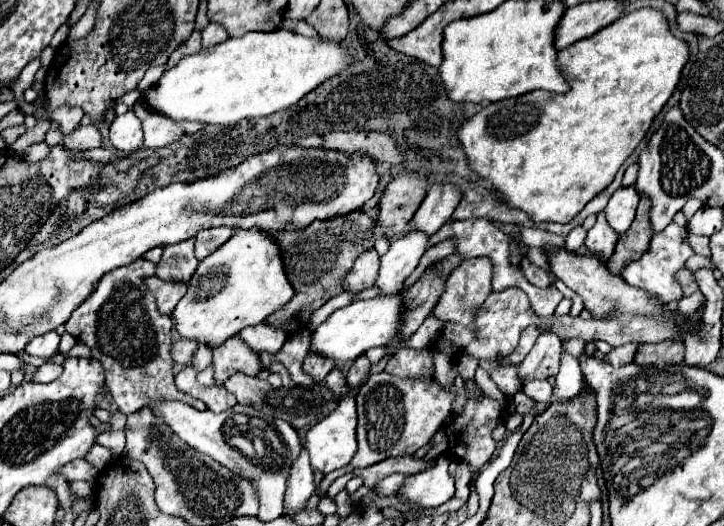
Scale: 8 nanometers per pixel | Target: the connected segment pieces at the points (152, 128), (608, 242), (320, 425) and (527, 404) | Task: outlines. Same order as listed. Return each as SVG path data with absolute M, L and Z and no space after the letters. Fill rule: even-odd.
M139 102L133 106L133 112L143 124L143 132L145 132L143 148L165 146L169 142L179 140L183 134L195 134L197 130L201 130L205 126L201 122L187 122L187 120L185 122L177 122L177 120L171 120L167 116L153 114L145 106L141 106Z
M599 212L595 226L587 232L585 246L591 252L595 252L595 256L599 256L601 260L609 260L613 256L613 252L615 252L617 238L619 238L619 234L607 224L603 212Z
M351 388L351 392L347 392L345 396L339 398L339 406L325 416L321 422L317 422L305 436L307 442L307 450L311 456L311 466L315 470L321 470L323 474L329 474L333 470L339 470L343 466L347 466L355 452L357 452L357 436L355 436L355 428L357 428L357 412L355 412L355 397L358 388Z
M517 392L517 394L513 396L513 402L515 402L515 408L517 408L517 412L519 412L521 416L527 414L527 412L531 412L533 406L535 406L535 402L533 402L531 398L527 398L523 392Z

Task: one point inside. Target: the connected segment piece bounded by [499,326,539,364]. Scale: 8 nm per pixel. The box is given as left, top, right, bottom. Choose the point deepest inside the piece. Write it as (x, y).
(529, 337)

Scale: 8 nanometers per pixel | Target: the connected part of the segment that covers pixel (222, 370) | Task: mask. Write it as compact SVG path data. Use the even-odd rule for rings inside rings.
M231 336L219 348L213 348L213 364L215 364L215 384L221 386L231 372L247 372L255 376L261 372L263 362L259 354L251 352L247 344L243 344L241 336Z

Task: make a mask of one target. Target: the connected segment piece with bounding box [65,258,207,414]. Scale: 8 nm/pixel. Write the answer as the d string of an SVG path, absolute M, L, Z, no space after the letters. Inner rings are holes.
M139 258L129 266L121 266L107 272L95 292L71 314L65 322L65 330L79 342L91 348L93 358L101 360L105 372L105 384L123 414L137 412L145 400L151 398L173 398L191 404L197 410L207 406L179 392L173 382L173 360L171 360L171 318L161 316L155 304L155 296L143 284L143 278L155 274L155 264Z

